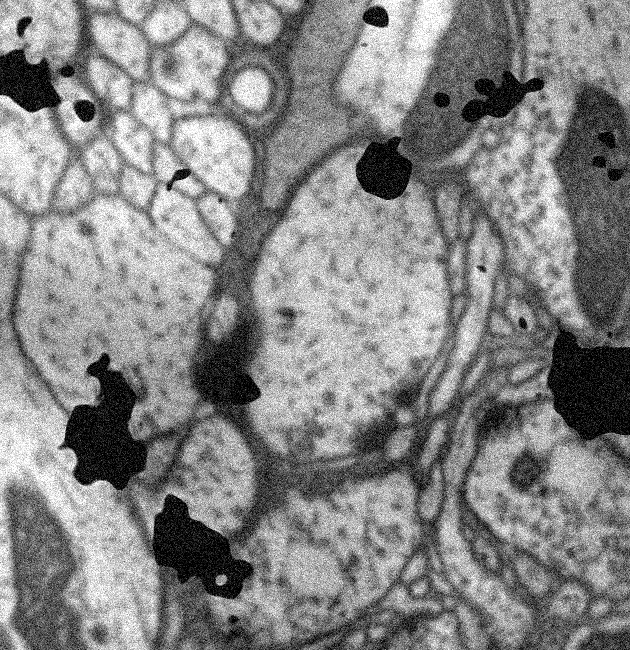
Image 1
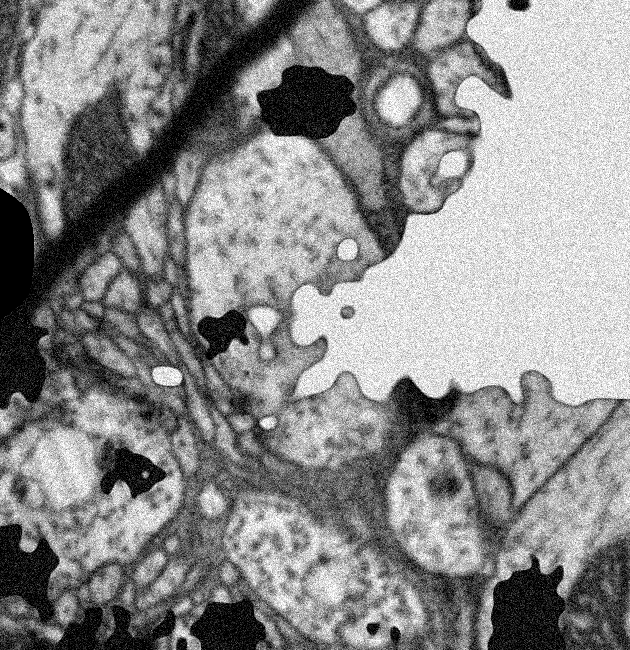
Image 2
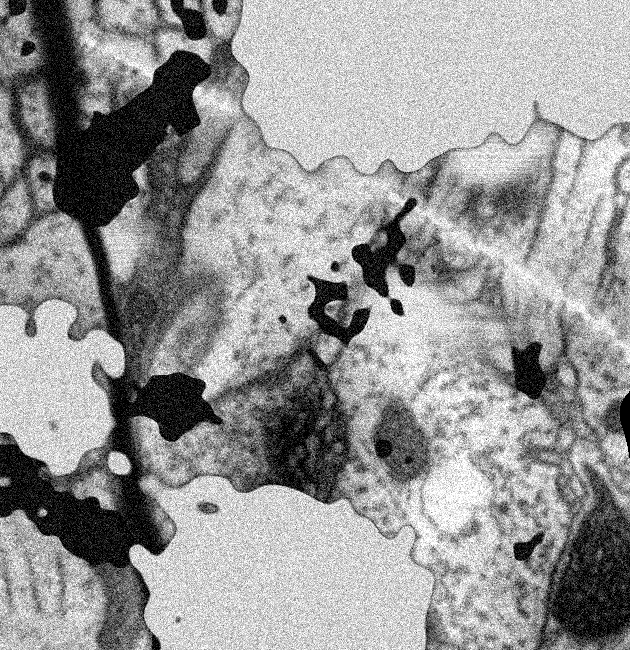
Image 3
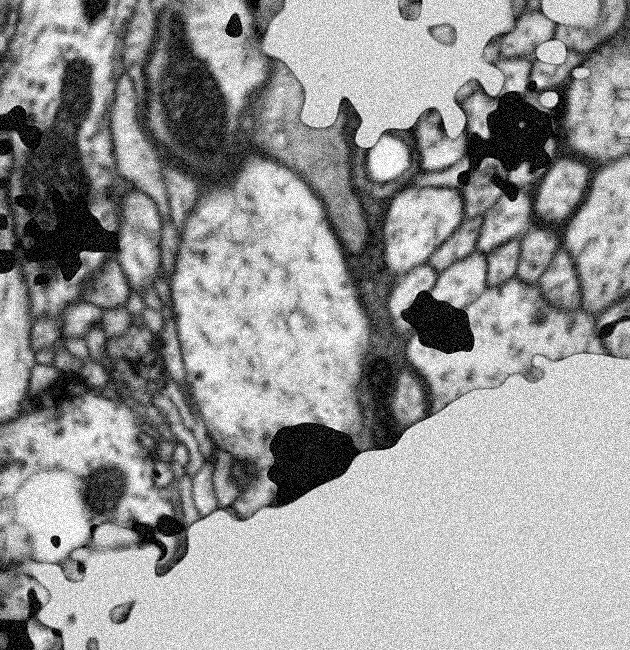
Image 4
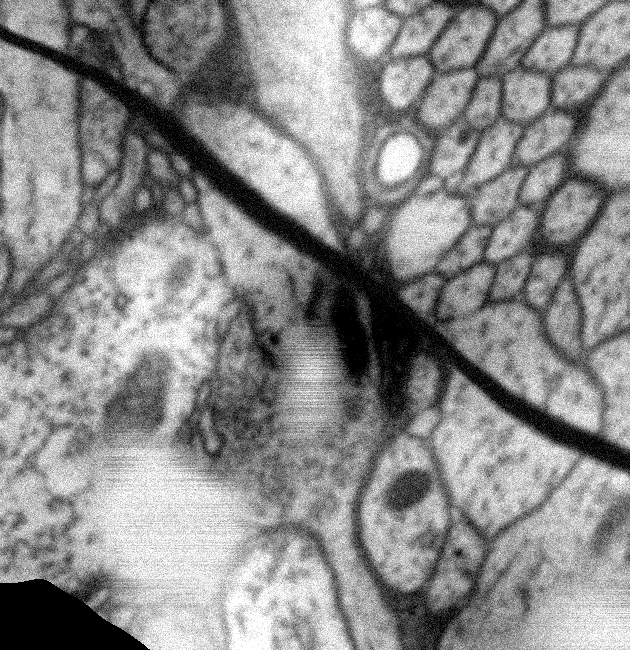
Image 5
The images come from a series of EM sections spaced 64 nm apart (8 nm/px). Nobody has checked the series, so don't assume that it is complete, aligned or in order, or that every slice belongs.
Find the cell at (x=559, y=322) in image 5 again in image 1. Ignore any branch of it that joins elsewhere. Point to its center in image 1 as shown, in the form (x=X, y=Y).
(x=75, y=189)

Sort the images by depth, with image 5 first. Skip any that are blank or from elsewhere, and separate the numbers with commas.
5, 3, 4, 2, 1

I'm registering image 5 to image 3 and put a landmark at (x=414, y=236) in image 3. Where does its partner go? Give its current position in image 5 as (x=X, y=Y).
(x=167, y=200)

